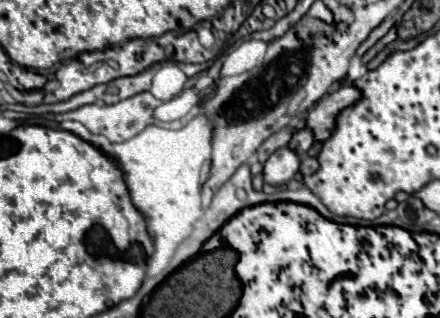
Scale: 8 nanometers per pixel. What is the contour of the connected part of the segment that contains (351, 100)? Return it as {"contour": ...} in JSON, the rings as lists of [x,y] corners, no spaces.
{"contour":[[[344,86],[318,102],[318,106],[308,114],[306,126],[314,132],[316,140],[324,142],[332,136],[342,110],[354,106],[358,100],[362,100],[362,92],[356,86]]]}

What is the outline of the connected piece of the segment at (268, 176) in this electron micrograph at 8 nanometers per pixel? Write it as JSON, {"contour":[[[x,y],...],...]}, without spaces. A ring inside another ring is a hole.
{"contour":[[[292,148],[276,150],[264,164],[264,180],[272,186],[286,184],[300,170],[300,154]]]}

